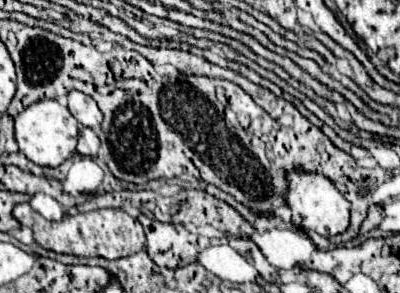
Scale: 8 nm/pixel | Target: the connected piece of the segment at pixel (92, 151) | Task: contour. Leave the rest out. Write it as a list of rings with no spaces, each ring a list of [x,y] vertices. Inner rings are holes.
[[[81,126],[79,128],[79,144],[77,144],[77,152],[83,154],[83,156],[95,156],[99,150],[99,138],[97,134],[87,128],[87,126]]]

